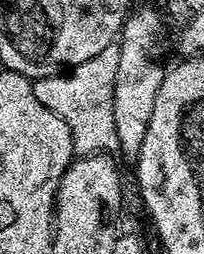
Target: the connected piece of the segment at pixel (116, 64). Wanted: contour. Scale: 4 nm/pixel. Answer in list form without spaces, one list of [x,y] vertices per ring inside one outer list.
[[[115,43],[104,47],[100,55],[92,55],[85,63],[73,65],[68,70],[52,75],[40,77],[33,82],[34,94],[48,111],[52,111],[64,123],[68,123],[74,151],[78,157],[87,157],[93,153],[110,153],[118,149],[118,136],[116,135],[116,119],[112,119],[112,95],[116,87],[116,71],[120,71],[120,44]]]

